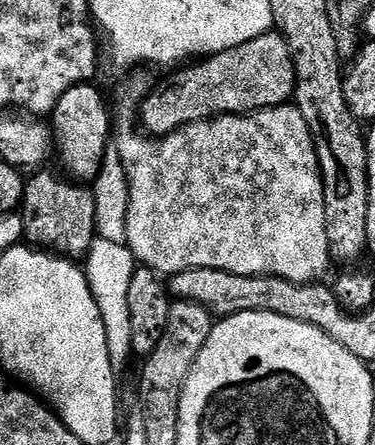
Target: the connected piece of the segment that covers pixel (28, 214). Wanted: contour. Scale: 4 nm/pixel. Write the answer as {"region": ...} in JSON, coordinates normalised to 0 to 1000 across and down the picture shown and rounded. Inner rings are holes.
{"region":[[[120,384],[91,387],[91,398],[80,396],[67,409],[67,445],[56,452],[53,467],[67,492],[64,539],[112,564],[139,564],[187,582],[227,582],[243,564],[248,542],[261,535],[253,497],[256,443],[245,422],[160,387],[109,387]]]}

